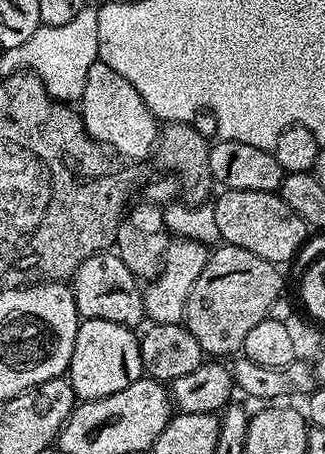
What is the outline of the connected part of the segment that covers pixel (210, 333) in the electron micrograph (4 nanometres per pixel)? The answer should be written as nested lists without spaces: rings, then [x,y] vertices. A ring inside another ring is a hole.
[[[222,244],[219,247],[215,254],[213,251],[207,257],[204,272],[196,276],[196,284],[192,284],[192,292],[188,292],[184,325],[188,328],[188,332],[192,332],[192,336],[196,336],[203,355],[226,356],[222,354],[230,354],[229,356],[234,356],[241,351],[244,336],[248,336],[248,332],[252,332],[252,328],[256,328],[260,320],[268,318],[272,304],[277,298],[283,297],[282,274],[275,263],[256,256],[256,252],[248,252],[243,246]]]

